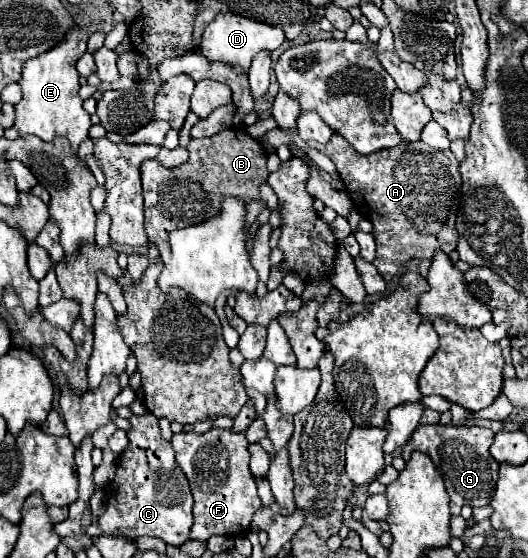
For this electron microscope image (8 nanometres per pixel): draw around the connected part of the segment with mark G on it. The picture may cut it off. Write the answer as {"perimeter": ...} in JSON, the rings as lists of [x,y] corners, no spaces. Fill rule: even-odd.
{"perimeter":[[[429,424],[419,426],[409,444],[403,448],[403,460],[409,460],[413,450],[425,452],[435,462],[437,470],[441,472],[447,492],[451,496],[451,514],[459,516],[461,506],[487,506],[495,494],[499,462],[489,454],[489,446],[493,442],[493,432],[489,428],[479,426],[443,426],[443,424]]]}

